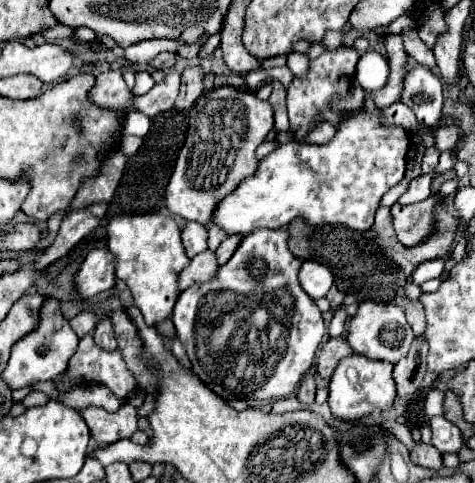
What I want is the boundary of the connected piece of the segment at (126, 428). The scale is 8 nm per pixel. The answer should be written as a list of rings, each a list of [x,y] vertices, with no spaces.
[[[127,402],[117,412],[107,412],[99,406],[83,408],[81,416],[99,444],[113,444],[117,440],[131,438],[131,434],[137,432],[137,410]]]

